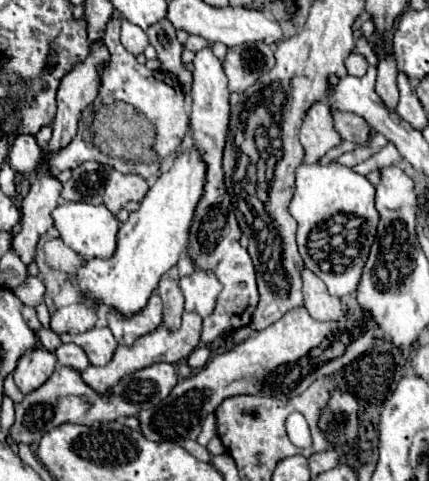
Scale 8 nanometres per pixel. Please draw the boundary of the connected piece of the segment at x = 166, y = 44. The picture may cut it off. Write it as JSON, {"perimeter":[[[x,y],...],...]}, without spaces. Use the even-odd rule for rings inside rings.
{"perimeter":[[[160,20],[152,24],[148,30],[150,44],[158,52],[160,70],[164,74],[170,74],[170,78],[176,78],[180,84],[190,86],[192,84],[192,72],[182,62],[182,44],[176,40],[176,30],[168,20]]]}

